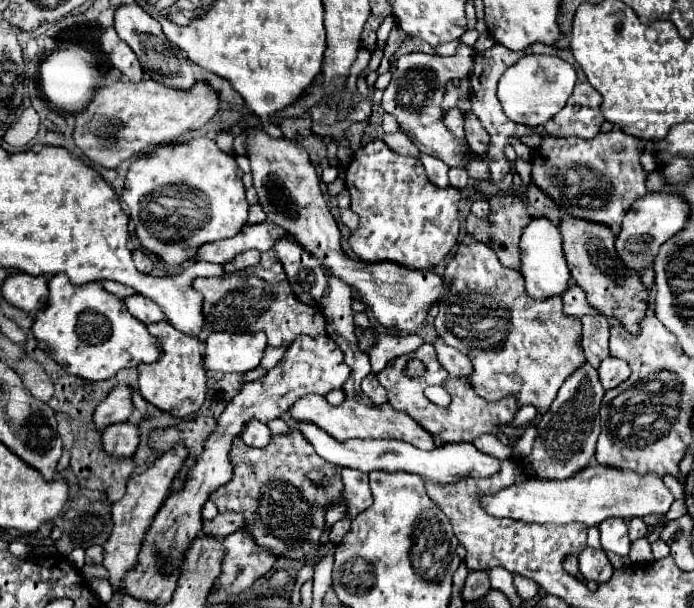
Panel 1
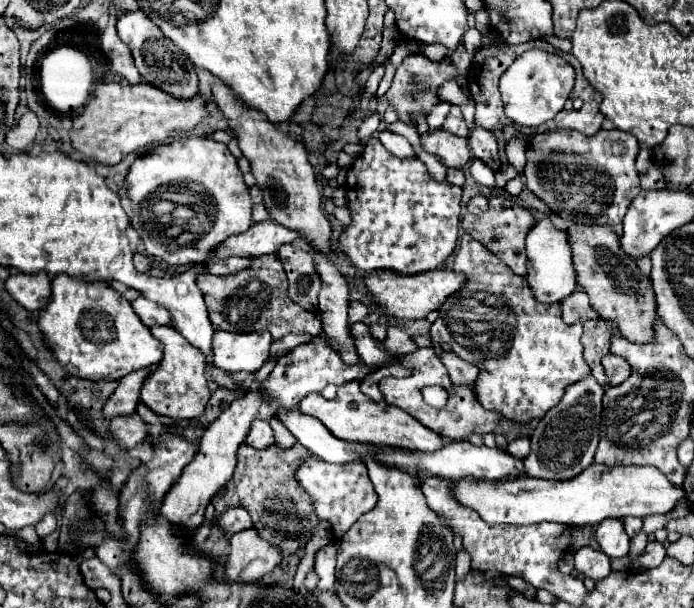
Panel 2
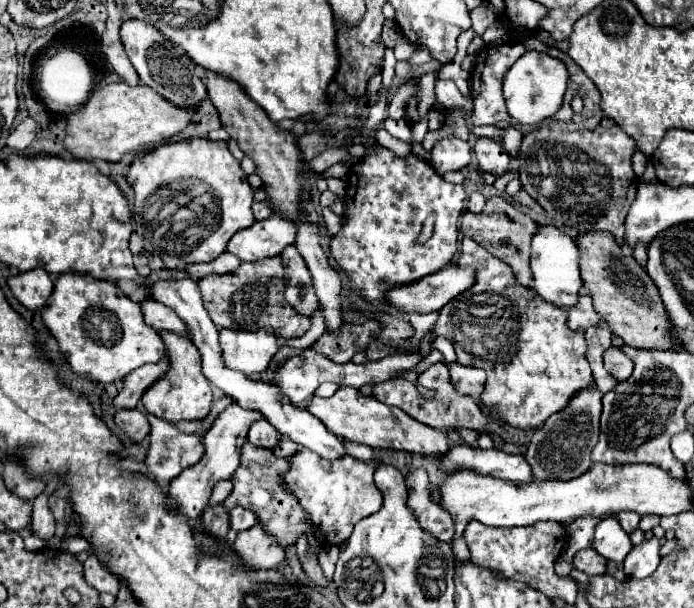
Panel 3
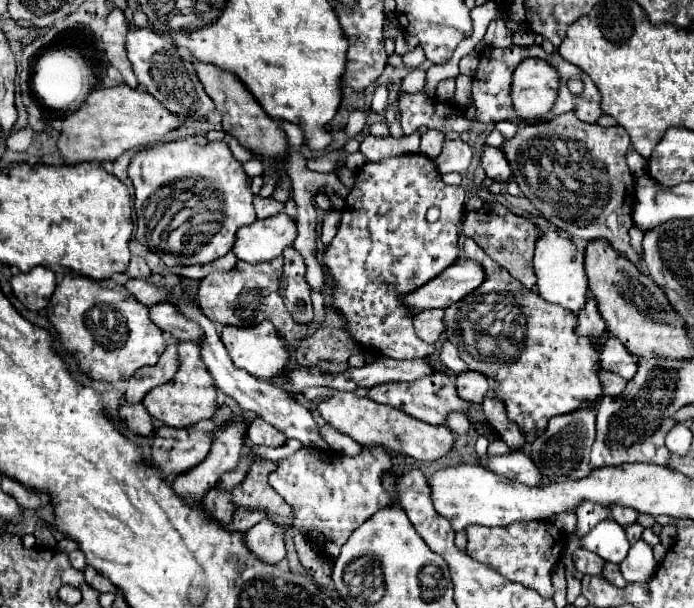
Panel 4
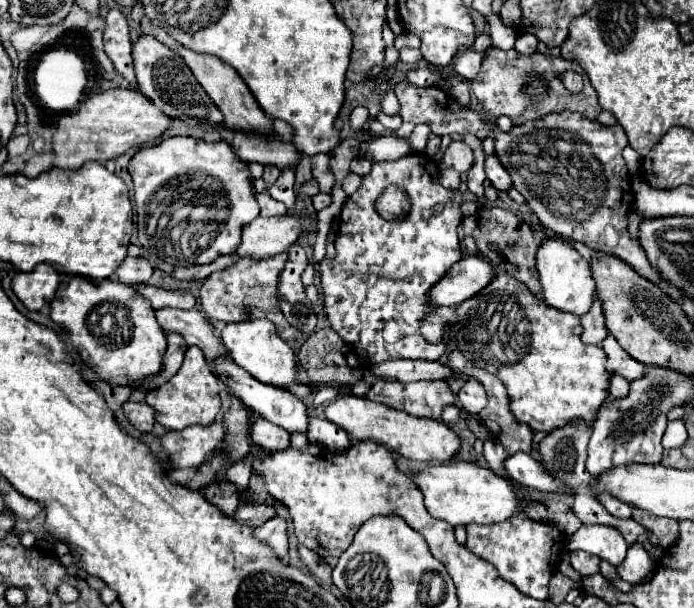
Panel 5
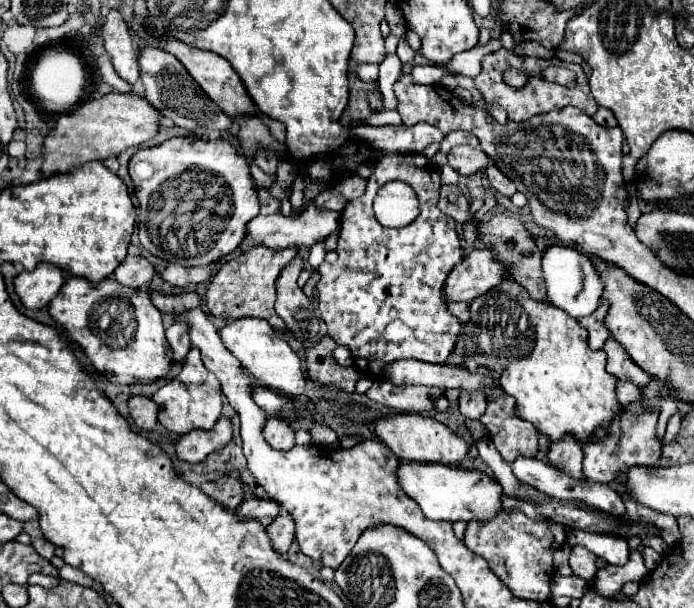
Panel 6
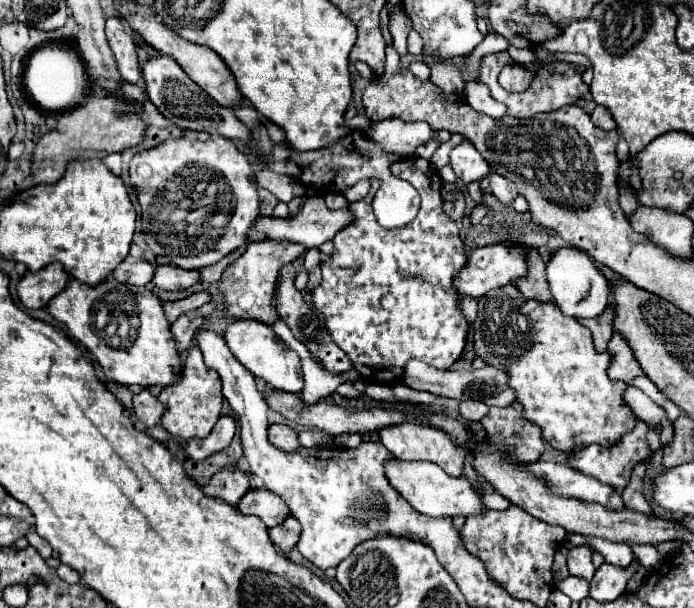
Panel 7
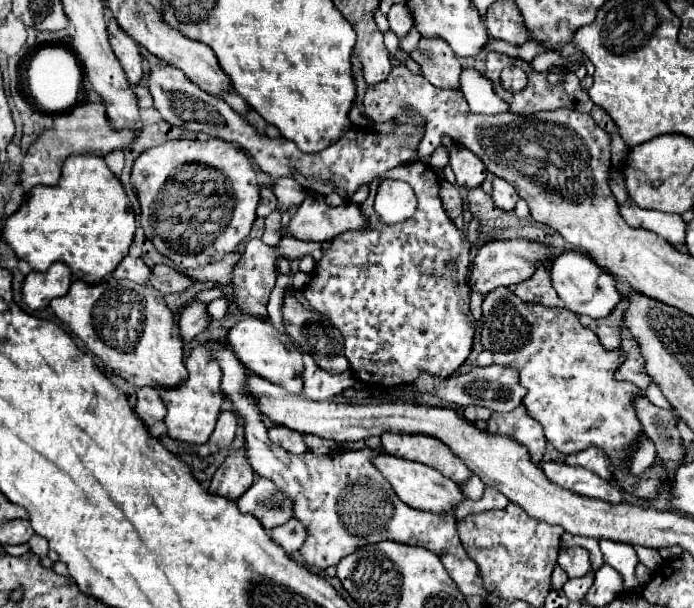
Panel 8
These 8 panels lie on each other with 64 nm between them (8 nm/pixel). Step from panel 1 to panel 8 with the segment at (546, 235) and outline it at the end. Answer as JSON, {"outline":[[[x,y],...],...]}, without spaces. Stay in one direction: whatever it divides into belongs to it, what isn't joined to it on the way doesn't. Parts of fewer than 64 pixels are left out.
{"outline":[[[564,250],[558,258],[554,258],[552,268],[550,268],[550,278],[552,278],[554,290],[558,292],[562,306],[574,312],[576,316],[586,314],[590,318],[604,318],[620,302],[620,294],[614,286],[612,274],[602,270],[596,262],[592,262],[588,256],[580,252]]]}

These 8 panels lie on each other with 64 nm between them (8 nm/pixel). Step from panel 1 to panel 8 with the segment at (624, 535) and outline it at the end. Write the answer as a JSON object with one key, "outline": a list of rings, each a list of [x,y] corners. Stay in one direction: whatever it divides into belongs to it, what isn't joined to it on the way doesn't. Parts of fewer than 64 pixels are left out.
{"outline":[[[600,540],[600,550],[606,564],[616,568],[626,582],[634,582],[634,568],[638,564],[638,558],[632,546],[616,544],[612,540]]]}

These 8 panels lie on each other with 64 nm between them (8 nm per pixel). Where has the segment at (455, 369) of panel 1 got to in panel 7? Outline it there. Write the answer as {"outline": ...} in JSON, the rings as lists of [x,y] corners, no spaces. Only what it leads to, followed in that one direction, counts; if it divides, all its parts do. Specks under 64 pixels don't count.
{"outline":[[[462,400],[460,402],[460,414],[466,418],[466,420],[482,420],[482,416],[488,414],[488,406],[482,402],[482,400]]]}

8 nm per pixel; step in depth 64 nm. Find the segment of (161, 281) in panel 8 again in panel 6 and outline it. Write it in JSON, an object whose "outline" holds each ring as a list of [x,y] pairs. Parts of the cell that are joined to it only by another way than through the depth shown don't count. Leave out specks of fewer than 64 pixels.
{"outline":[[[168,264],[162,272],[162,278],[174,286],[188,286],[188,284],[200,284],[210,280],[216,274],[218,264],[208,264],[206,268],[182,268],[178,264]]]}

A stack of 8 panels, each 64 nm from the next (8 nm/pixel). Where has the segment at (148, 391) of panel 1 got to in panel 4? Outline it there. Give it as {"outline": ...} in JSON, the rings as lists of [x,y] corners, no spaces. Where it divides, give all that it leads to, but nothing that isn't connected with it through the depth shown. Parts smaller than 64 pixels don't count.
{"outline":[[[178,342],[178,360],[180,360],[180,366],[178,366],[174,378],[166,384],[152,388],[142,400],[142,404],[148,408],[148,412],[154,420],[158,420],[166,426],[172,426],[172,428],[184,428],[184,426],[196,424],[200,420],[208,420],[216,412],[216,386],[200,360],[198,344]]]}

